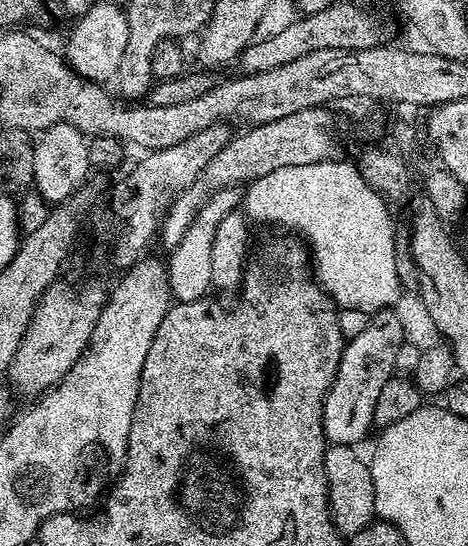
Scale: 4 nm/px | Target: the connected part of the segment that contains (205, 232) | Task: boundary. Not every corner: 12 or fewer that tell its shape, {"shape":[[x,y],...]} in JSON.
{"shape":[[236,187],[210,195],[172,245],[169,291],[180,303],[213,288],[211,245],[242,203]]}

